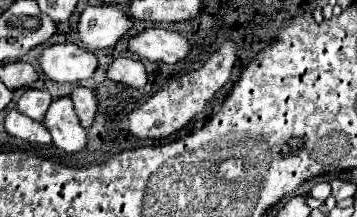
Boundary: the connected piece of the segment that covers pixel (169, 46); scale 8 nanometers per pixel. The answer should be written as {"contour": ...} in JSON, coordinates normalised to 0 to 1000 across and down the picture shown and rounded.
{"contour":[[[412,129],[356,175],[356,221],[412,276],[485,295],[529,249],[529,194],[501,157],[462,129]]]}

